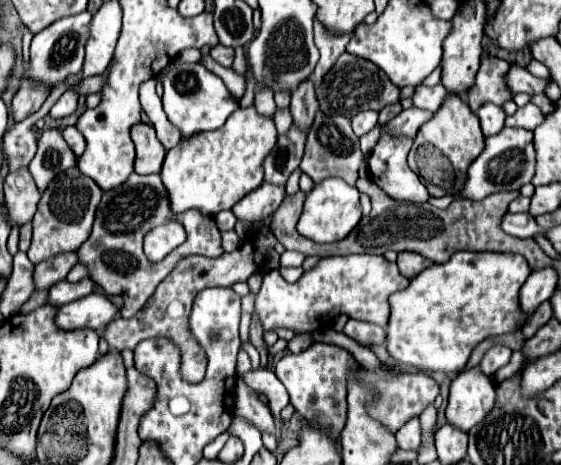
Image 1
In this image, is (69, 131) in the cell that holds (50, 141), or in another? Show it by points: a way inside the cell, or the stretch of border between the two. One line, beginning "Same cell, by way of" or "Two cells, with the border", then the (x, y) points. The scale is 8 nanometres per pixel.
Two cells, with the border (61, 129), (62, 138), (64, 138), (65, 143), (68, 144), (68, 146), (72, 149), (72, 152), (74, 152), (77, 159)

